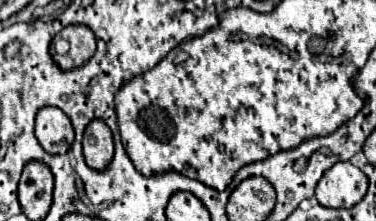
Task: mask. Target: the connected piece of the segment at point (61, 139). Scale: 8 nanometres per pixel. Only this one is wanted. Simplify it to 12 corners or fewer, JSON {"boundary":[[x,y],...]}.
{"boundary":[[60,108],[36,114],[36,138],[48,154],[66,154],[74,142]]}

